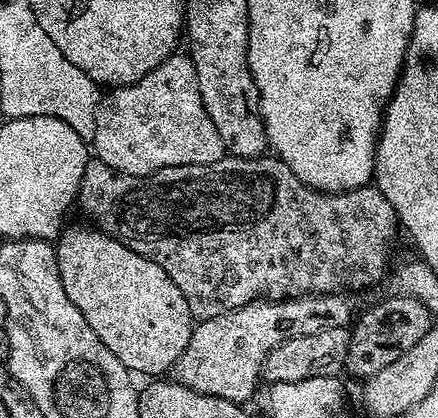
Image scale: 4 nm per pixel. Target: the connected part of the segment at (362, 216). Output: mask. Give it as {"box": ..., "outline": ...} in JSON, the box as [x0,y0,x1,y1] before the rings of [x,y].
{"box":[78,154,398,321],"outline":[[[265,154],[254,158],[225,155],[218,162],[209,164],[187,164],[186,166],[170,166],[148,176],[135,176],[114,170],[106,166],[106,162],[95,158],[89,159],[86,170],[82,174],[78,208],[81,208],[87,219],[100,231],[108,236],[121,240],[130,250],[150,258],[150,262],[158,262],[166,274],[170,274],[170,282],[182,290],[186,302],[190,306],[193,317],[197,321],[209,320],[227,312],[237,312],[242,306],[259,301],[261,298],[268,300],[283,300],[294,296],[314,296],[317,294],[340,294],[344,288],[368,288],[376,284],[384,276],[388,268],[388,251],[392,248],[392,239],[398,232],[398,221],[394,206],[386,202],[386,194],[382,194],[375,186],[352,188],[348,192],[320,192],[312,188],[286,162],[282,162],[275,155]]]}

